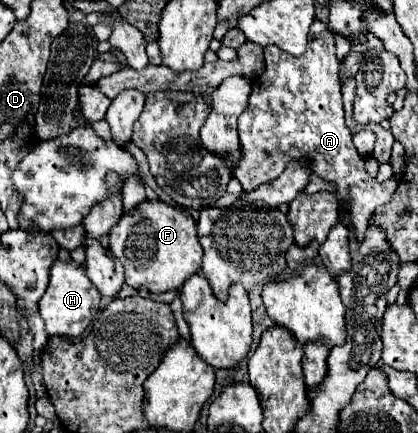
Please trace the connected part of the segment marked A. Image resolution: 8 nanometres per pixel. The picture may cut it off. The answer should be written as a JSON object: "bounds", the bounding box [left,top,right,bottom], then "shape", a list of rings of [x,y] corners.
{"bounds":[234,20,398,240],"shape":[[[314,20],[308,36],[308,52],[292,56],[276,46],[264,48],[266,70],[252,80],[252,94],[248,108],[238,118],[240,136],[240,162],[234,170],[234,178],[240,180],[246,192],[260,184],[278,178],[290,160],[312,160],[312,172],[324,180],[338,184],[336,198],[350,202],[350,222],[356,228],[358,240],[362,240],[368,220],[378,206],[384,206],[396,192],[398,178],[392,176],[386,182],[376,182],[364,170],[364,160],[358,154],[352,134],[344,124],[344,108],[340,94],[340,66],[334,54],[334,36],[326,24]]]}

